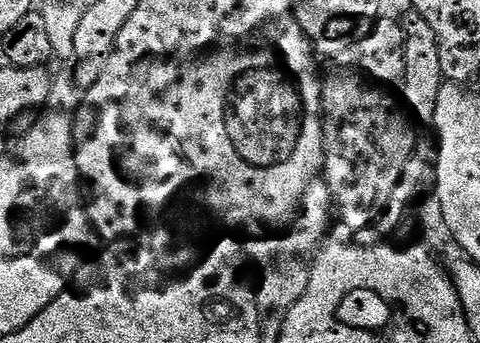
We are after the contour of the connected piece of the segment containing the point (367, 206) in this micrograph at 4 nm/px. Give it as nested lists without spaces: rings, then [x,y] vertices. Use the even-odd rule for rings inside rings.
[[[379,19],[369,32],[357,37],[343,52],[333,53],[330,69],[325,69],[322,82],[322,174],[330,191],[336,216],[351,233],[370,227],[392,198],[396,182],[404,170],[404,162],[414,149],[416,133],[410,129],[411,117],[404,107],[404,30],[397,19]]]

